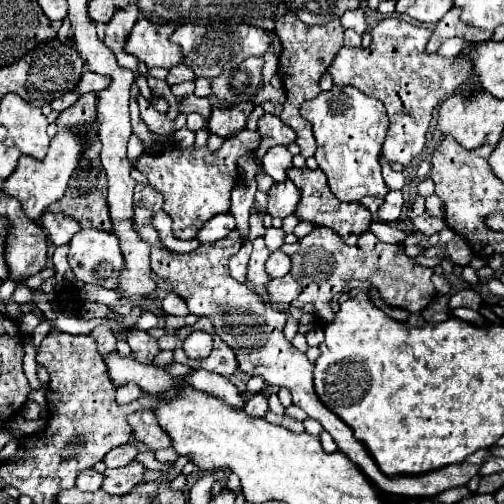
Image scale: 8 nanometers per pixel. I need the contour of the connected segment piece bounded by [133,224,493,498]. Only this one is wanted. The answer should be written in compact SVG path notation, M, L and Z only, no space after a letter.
M133 224L133 228L137 230L137 234L141 234L141 240L151 246L151 270L159 278L167 278L171 282L173 292L179 294L187 302L187 308L191 314L207 316L213 320L215 332L237 352L239 368L243 372L247 372L249 376L261 376L267 386L289 388L293 404L299 406L301 410L305 410L309 418L317 420L325 428L325 432L329 432L333 436L339 450L345 452L347 458L355 466L359 466L359 470L367 478L371 478L381 492L397 494L397 496L405 496L405 498L435 496L443 490L449 490L455 486L465 486L473 476L479 474L481 464L493 456L491 450L477 450L459 466L457 464L445 466L445 468L433 470L431 474L423 474L423 476L385 478L385 474L381 474L381 470L377 470L377 464L373 462L373 458L369 456L365 446L361 446L361 442L357 442L357 438L353 438L353 432L349 430L349 426L345 426L345 422L341 422L341 418L333 416L333 412L325 410L325 406L317 398L317 394L313 390L313 364L307 360L307 356L303 352L299 352L283 336L283 326L285 326L287 314L283 310L267 306L259 292L255 292L253 288L247 288L245 284L237 282L229 274L227 260L231 254L235 254L235 250L241 248L241 238L235 230L227 238L221 238L209 246L201 246L191 254L167 254L163 250L163 244L161 244L157 230L153 226Z

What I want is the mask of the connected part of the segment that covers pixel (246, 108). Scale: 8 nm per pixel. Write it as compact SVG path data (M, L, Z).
M239 104L233 108L221 108L221 106L213 106L213 114L209 120L209 132L217 134L221 138L229 138L233 134L239 134L241 130L245 130L247 120L253 112L253 104Z

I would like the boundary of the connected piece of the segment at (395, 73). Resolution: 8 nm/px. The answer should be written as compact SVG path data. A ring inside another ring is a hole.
M395 16L381 20L371 30L371 38L373 42L369 48L343 46L329 66L329 72L337 86L355 86L363 94L369 94L385 104L389 132L381 154L387 162L399 162L407 166L423 150L429 122L439 104L453 96L455 88L463 88L463 92L473 88L473 62L469 56L427 56L425 44L431 38L431 30L419 28Z

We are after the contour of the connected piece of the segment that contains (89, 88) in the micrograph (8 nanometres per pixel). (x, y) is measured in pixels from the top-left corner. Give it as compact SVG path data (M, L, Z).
M83 72L81 82L75 86L75 94L87 94L87 92L101 92L103 88L109 86L109 76L93 74L93 72Z

